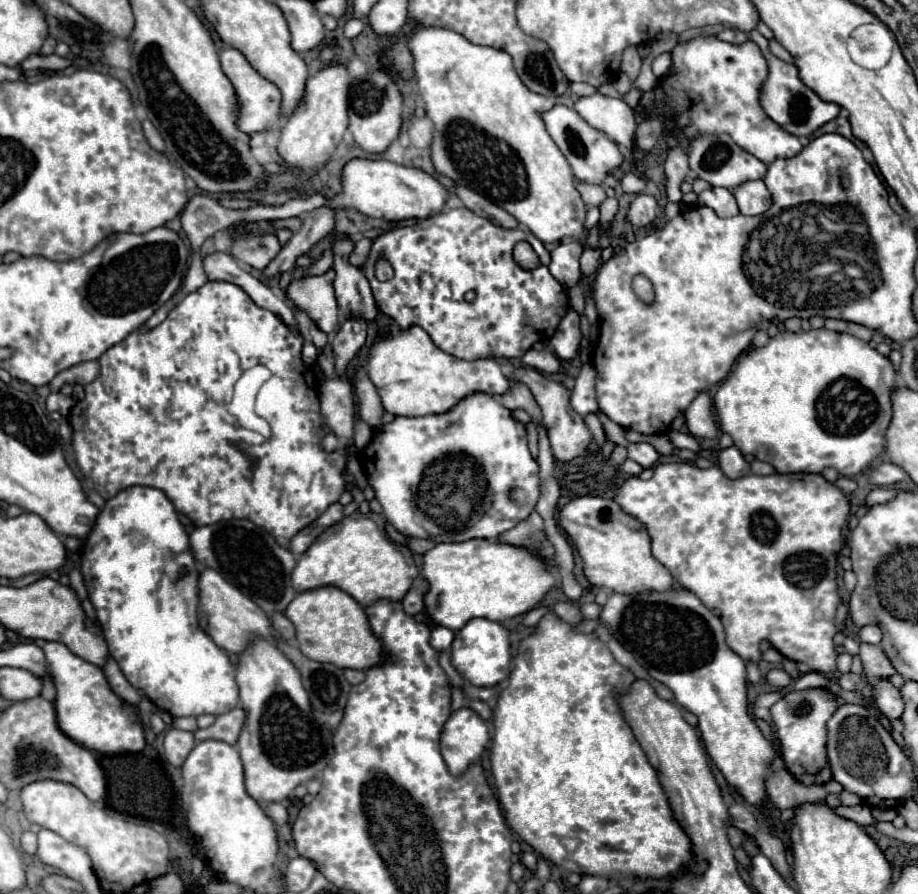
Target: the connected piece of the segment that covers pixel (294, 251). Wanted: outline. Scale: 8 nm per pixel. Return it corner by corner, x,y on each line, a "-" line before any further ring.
317,207
309,211
303,217
303,225
293,237
283,245
283,249
277,253
277,257
265,267
265,275
273,277
281,271
289,271
295,267
297,257
305,255
315,243
319,243
323,237
329,237
335,229
335,209
333,207

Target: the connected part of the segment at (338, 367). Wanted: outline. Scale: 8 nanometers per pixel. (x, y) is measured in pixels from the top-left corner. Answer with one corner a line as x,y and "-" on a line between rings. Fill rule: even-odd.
345,319
337,329
331,341
331,349
335,355
335,375
345,377
351,359
365,345
367,339
367,321
365,319

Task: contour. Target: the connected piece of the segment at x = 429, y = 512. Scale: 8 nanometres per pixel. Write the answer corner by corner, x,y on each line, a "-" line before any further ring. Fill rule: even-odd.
469,393
447,413
395,417
391,423
385,423
375,431
373,439
361,453
361,461
369,485
375,489
375,499
383,509
383,517
399,533
407,537
431,539
435,543
457,543
479,537
497,539
501,533
527,519
541,495
539,465
529,453
525,425
511,415
511,409
503,407
495,397
487,393
-
443,455
447,455
447,505
417,505
413,497
423,479
423,471
431,465
433,459
-
469,457
477,461
477,467
471,467
467,463

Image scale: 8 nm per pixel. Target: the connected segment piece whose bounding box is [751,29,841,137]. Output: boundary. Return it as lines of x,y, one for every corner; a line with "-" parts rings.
757,29
751,31
751,39
755,43
761,45
761,51
769,63
769,75
761,87
761,101
763,101
763,107
767,111
767,115
779,123
785,131
789,131
791,135
795,137
811,137
821,125
825,125
827,121
835,119
841,111
839,105
835,103
829,103
829,101
823,101
815,91
811,91
801,79
799,79
799,71
793,63
785,63
781,59
777,59
769,47
767,47
767,41
759,35

